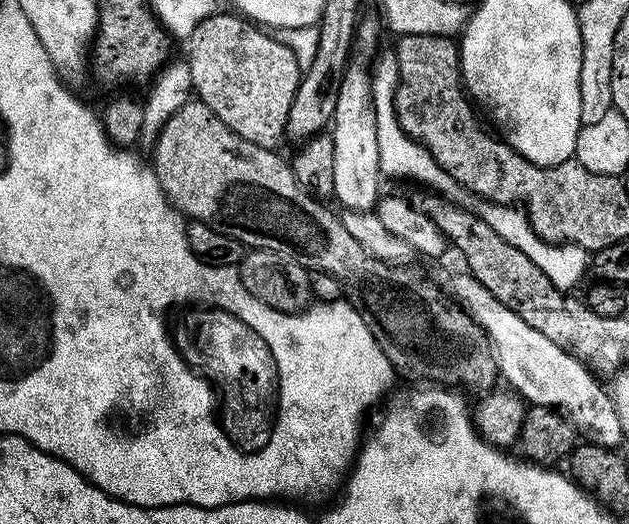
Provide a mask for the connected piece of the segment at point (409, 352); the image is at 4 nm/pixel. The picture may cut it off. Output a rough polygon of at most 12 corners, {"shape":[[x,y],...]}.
{"shape":[[190,101],[151,166],[192,222],[331,273],[394,372],[492,388],[485,332],[290,160]]}

